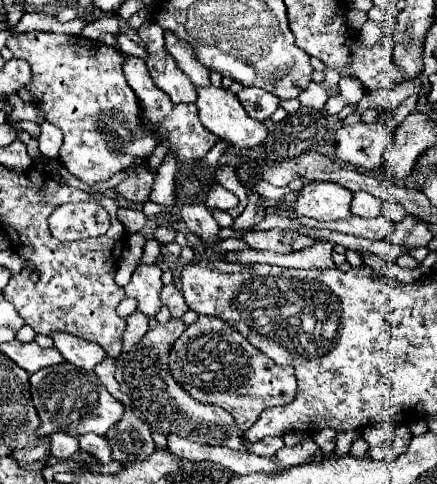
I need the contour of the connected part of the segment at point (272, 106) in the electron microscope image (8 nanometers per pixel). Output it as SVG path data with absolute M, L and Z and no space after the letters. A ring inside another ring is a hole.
M244 87L238 93L240 103L244 105L244 109L248 111L248 115L252 115L254 119L268 119L276 109L278 109L278 97L260 89L260 87Z

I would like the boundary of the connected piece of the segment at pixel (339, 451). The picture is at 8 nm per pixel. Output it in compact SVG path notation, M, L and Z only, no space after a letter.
M352 429L352 431L340 431L338 437L336 437L336 449L334 449L334 455L338 457L344 457L350 453L350 447L352 443L358 439L358 429Z

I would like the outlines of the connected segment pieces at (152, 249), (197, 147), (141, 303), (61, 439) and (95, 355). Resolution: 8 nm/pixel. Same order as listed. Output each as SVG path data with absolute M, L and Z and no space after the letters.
M155 239L146 242L142 263L156 263L156 255L161 252L161 244Z
M120 49L122 57L124 57L124 75L126 75L126 81L128 85L132 85L136 89L136 97L140 99L140 107L144 105L144 113L146 113L146 119L144 119L144 125L150 127L152 131L158 131L160 137L168 137L170 139L170 149L168 153L174 155L178 161L180 161L180 169L184 175L190 175L190 171L198 165L198 161L204 159L204 155L212 149L212 145L218 141L216 135L212 135L198 119L198 109L194 103L184 103L184 105L174 105L168 95L158 89L148 73L148 67L144 63L144 59L136 57L136 55L130 55L130 53L124 53Z
M138 265L132 273L130 283L126 285L126 295L138 301L138 311L142 311L146 317L156 317L156 313L162 307L160 301L160 281L162 269L158 265Z
M54 433L50 435L50 453L56 459L70 459L76 451L78 451L78 441L70 435L62 435L62 433Z
M52 331L50 337L54 341L54 347L62 353L62 357L68 363L72 363L76 367L84 367L88 371L92 371L94 365L100 363L106 355L100 345L80 339L76 335L70 335L66 331Z

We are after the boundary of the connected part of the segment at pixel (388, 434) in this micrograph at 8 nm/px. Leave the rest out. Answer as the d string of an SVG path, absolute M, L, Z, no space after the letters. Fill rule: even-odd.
M392 421L368 425L362 431L362 437L370 445L368 455L372 459L396 459L408 449L408 443L412 439L406 425L392 423Z

